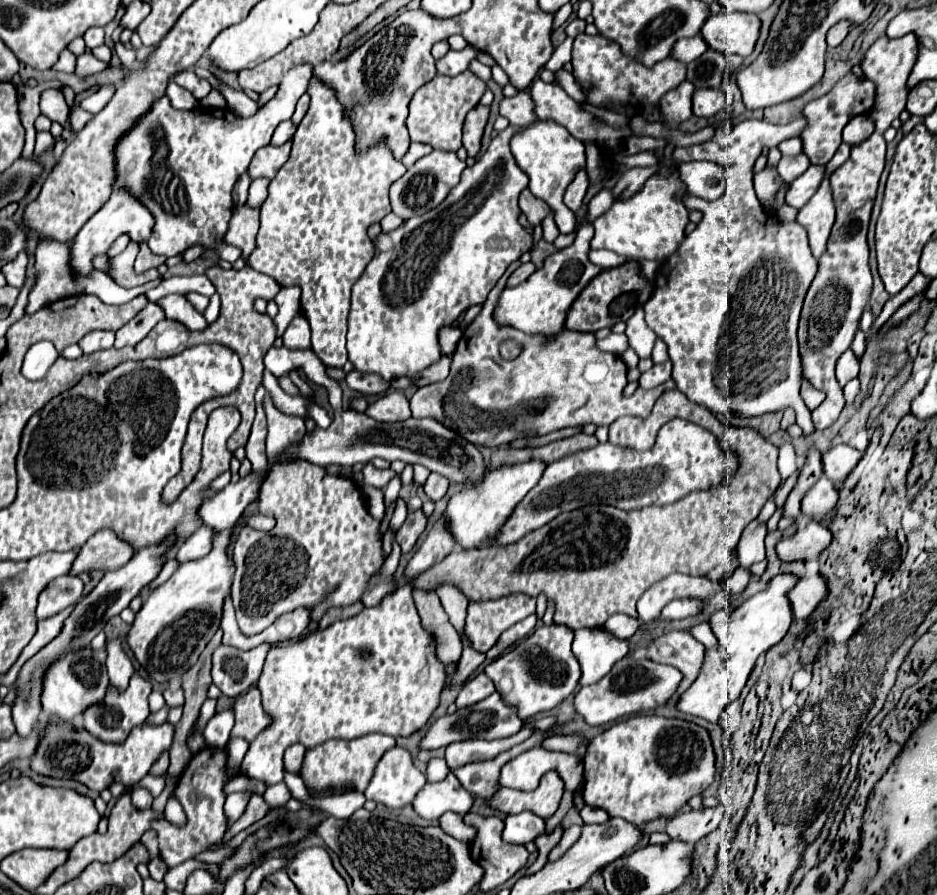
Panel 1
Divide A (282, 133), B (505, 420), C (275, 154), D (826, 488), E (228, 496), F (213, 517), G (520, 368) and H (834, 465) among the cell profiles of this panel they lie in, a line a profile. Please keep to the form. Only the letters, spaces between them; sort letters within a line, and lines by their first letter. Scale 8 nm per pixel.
A
B G
C
D
E F
H

